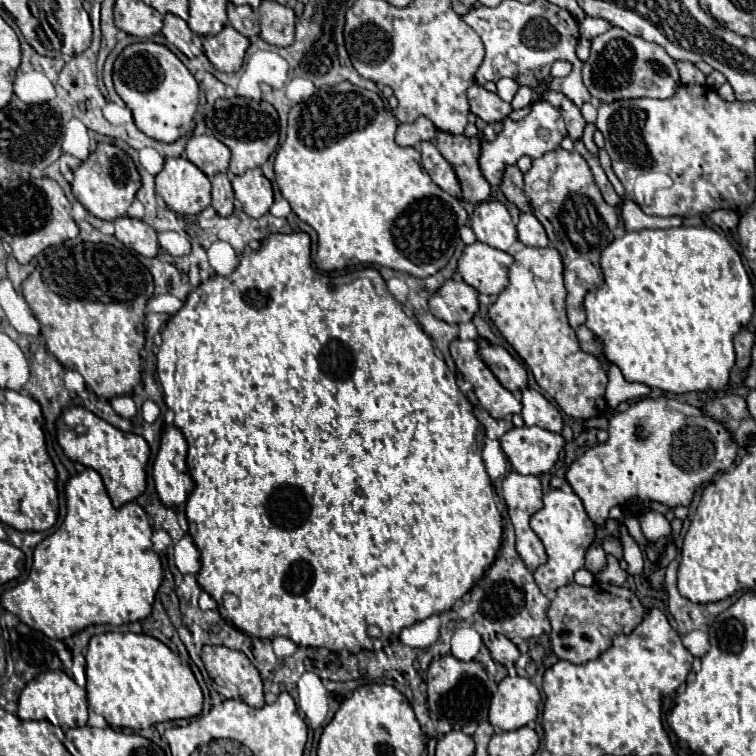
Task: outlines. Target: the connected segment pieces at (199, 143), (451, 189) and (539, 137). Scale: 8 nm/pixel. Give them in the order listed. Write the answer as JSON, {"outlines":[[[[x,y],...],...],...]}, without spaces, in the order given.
{"outlines":[[[[209,134],[191,136],[185,148],[185,154],[209,178],[219,172],[227,172],[229,156],[231,156],[229,148],[223,142],[219,142],[215,136],[209,136]]],[[[421,142],[419,144],[421,156],[423,156],[423,168],[431,176],[431,180],[443,188],[447,194],[461,200],[461,184],[453,172],[453,166],[441,156],[441,152],[435,148],[433,142]]],[[[533,102],[531,112],[523,120],[515,122],[507,116],[503,120],[503,130],[499,132],[497,140],[485,142],[485,146],[481,146],[481,158],[479,158],[481,172],[489,184],[499,184],[503,168],[507,164],[515,164],[519,160],[519,156],[523,156],[523,154],[537,158],[549,150],[557,150],[565,136],[567,136],[567,128],[565,128],[565,120],[563,120],[559,108],[553,108],[553,104],[545,104],[545,102]]]]}

